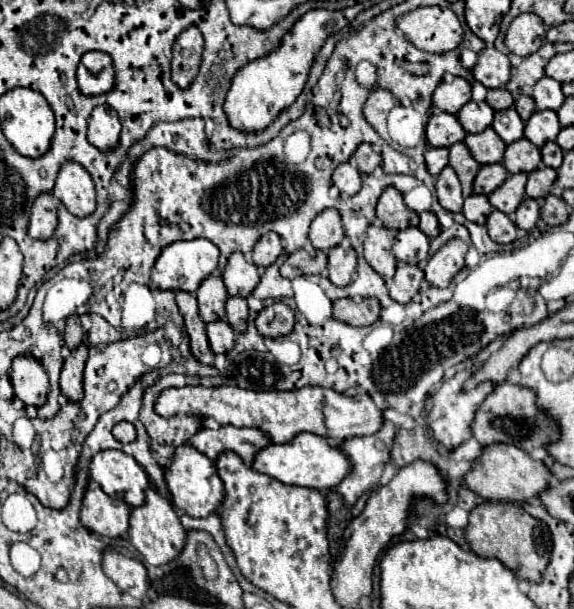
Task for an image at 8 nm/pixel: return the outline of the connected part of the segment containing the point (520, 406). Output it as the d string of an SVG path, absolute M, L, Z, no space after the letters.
M510 382L498 384L476 410L472 422L472 436L482 444L514 444L522 450L532 450L558 440L558 426L552 418L536 408L536 396L530 388L522 388Z

